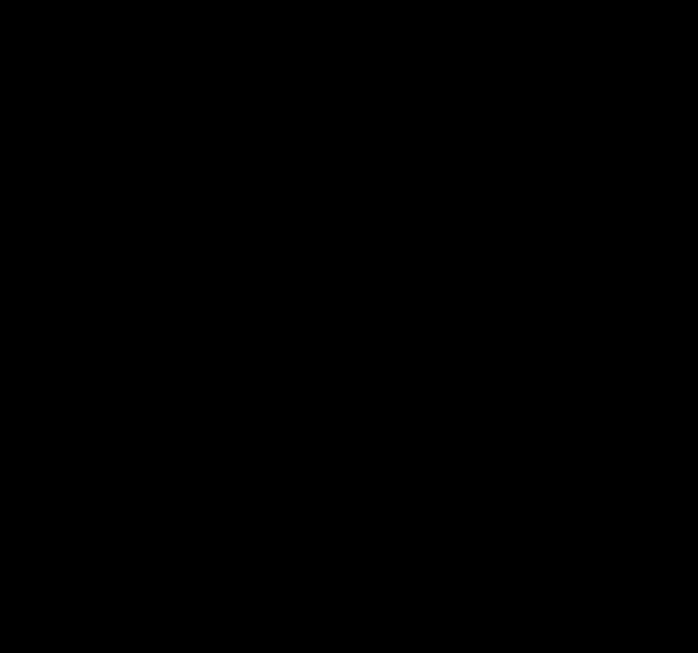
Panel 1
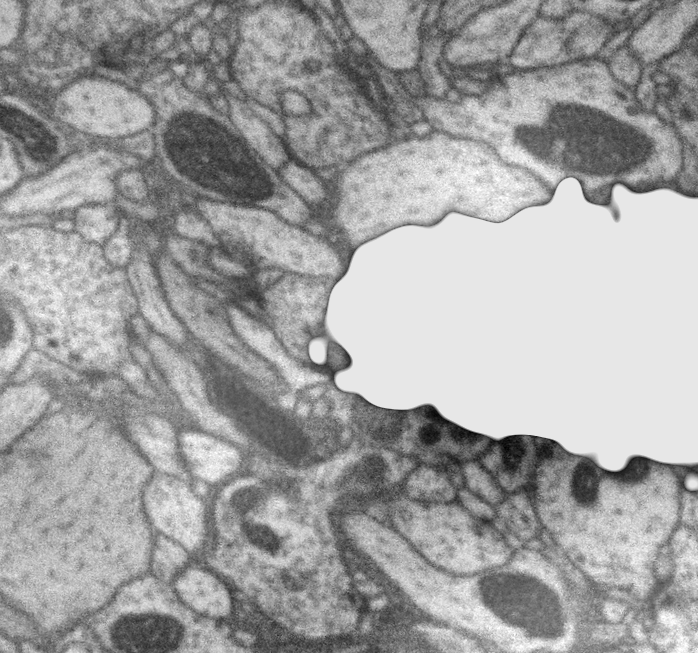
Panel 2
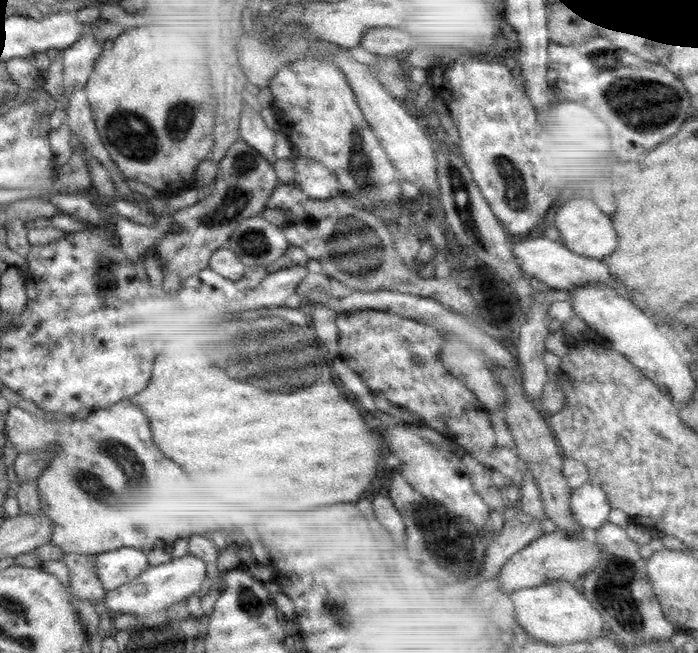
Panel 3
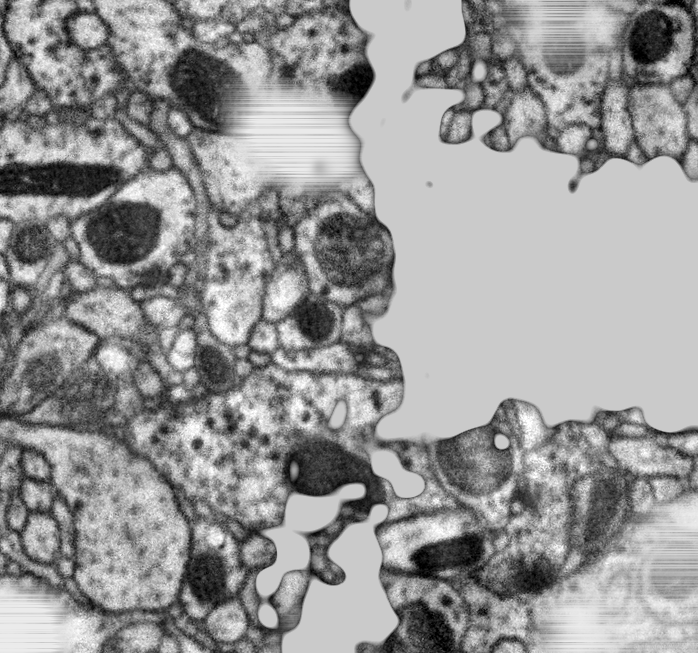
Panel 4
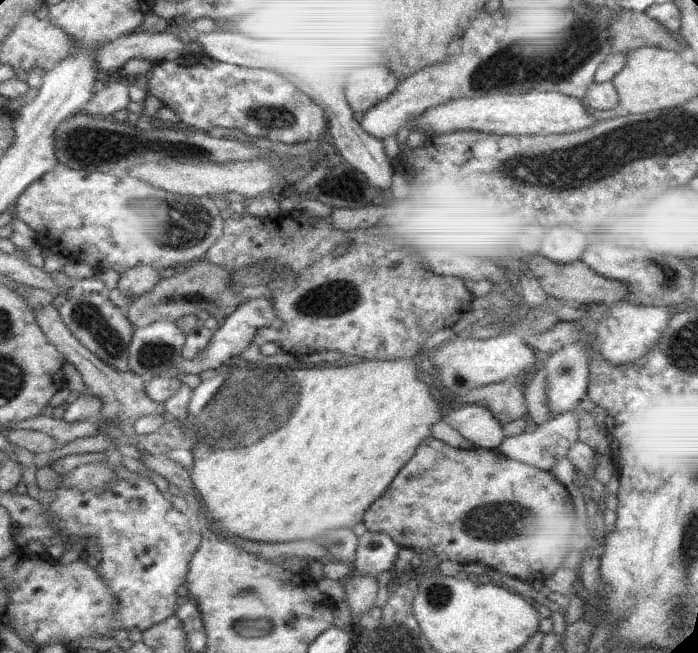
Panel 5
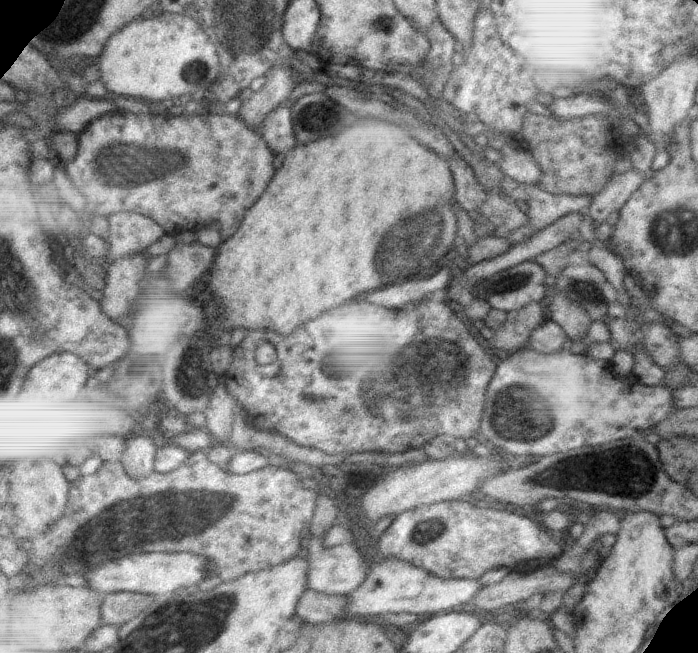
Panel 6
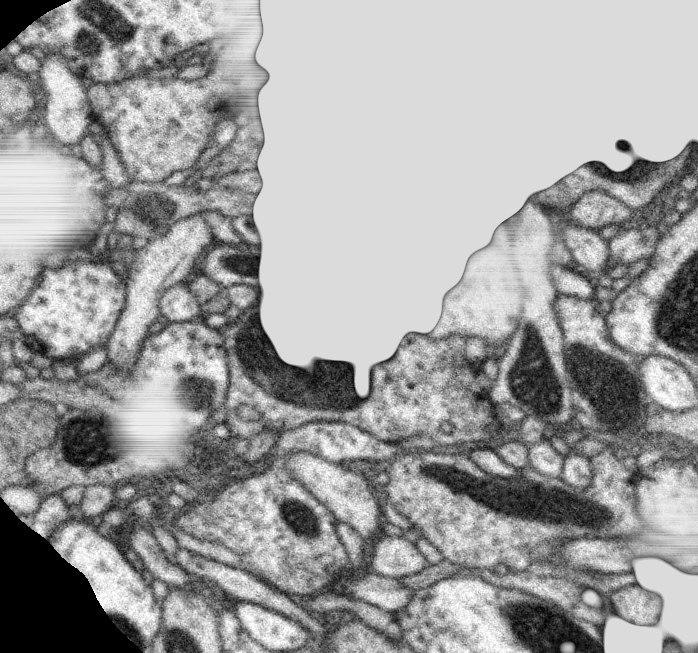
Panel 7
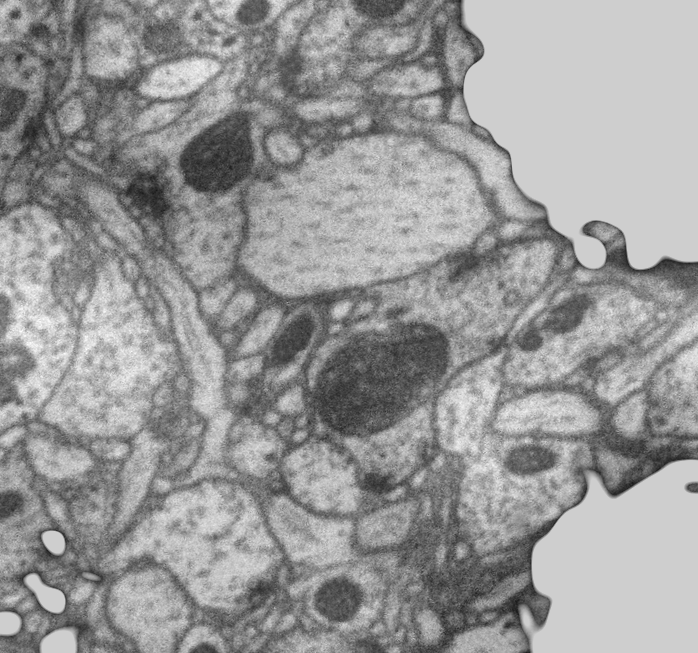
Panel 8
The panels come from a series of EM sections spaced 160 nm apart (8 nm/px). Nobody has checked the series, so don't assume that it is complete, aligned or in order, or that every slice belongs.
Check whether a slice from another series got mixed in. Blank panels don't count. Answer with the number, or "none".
4

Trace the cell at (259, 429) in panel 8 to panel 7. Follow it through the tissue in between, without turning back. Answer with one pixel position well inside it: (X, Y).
(178, 303)

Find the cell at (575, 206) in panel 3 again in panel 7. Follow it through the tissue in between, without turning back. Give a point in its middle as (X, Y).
(395, 556)

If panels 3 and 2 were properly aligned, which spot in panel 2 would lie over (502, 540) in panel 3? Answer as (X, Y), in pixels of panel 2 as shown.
(162, 173)

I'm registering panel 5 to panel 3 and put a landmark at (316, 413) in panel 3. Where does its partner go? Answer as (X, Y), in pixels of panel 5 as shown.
(321, 414)

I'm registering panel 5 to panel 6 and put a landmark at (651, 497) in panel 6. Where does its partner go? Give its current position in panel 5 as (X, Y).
(60, 115)

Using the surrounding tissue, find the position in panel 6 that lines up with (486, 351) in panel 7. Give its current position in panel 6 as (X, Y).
(232, 365)

